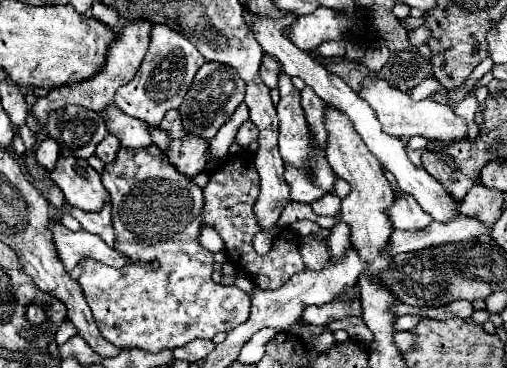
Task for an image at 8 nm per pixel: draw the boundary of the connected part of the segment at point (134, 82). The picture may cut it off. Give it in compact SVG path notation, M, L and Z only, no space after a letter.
M157 23L151 29L149 49L147 49L147 55L145 55L139 71L127 85L123 85L115 93L113 105L117 109L121 109L125 115L143 119L151 127L157 127L161 123L161 117L169 109L177 109L177 105L181 105L195 73L199 71L199 67L203 63L205 63L205 57L197 51L197 47L189 39L185 39L181 33L173 31L171 27Z

